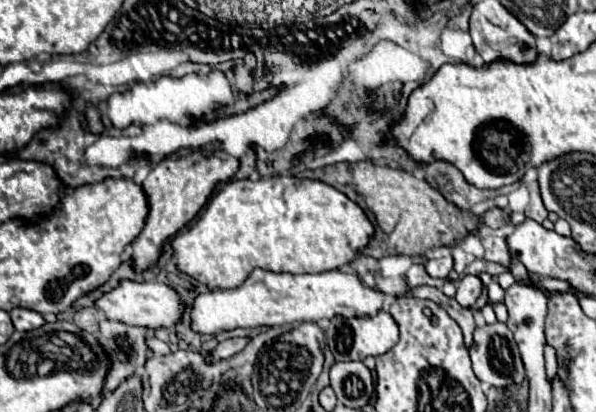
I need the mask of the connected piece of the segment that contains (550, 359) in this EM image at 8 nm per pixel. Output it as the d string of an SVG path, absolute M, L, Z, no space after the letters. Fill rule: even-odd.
M545 347L545 369L547 369L547 379L549 383L553 383L555 375L557 375L557 357L553 353L553 347Z

